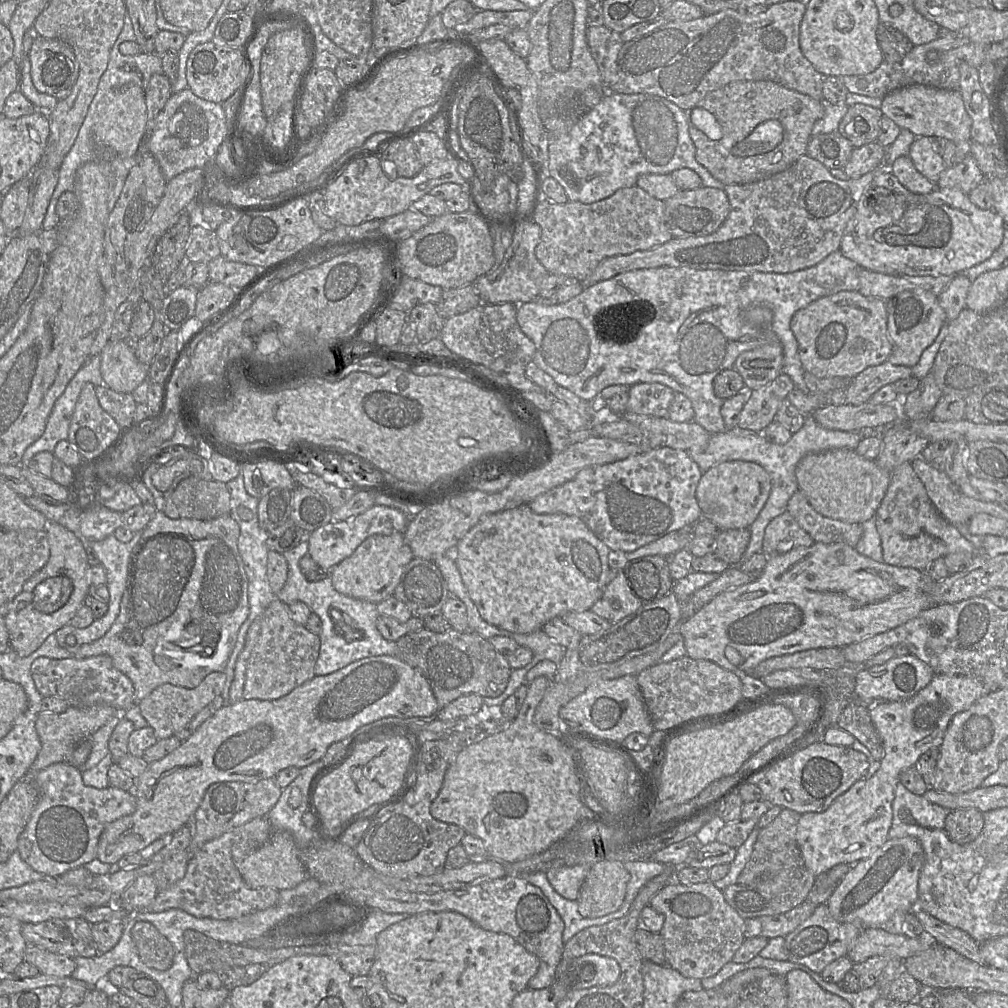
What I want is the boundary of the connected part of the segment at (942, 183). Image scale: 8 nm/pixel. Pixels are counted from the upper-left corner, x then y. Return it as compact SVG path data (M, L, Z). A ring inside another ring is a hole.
M968 154L959 164L946 168L936 183L937 188L954 188L969 194L986 178L981 172L976 159Z

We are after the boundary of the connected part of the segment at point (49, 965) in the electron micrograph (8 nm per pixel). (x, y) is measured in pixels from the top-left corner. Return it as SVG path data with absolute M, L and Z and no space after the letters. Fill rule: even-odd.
M34 945L26 946L24 960L34 965L41 974L49 976L68 977L76 967L74 959Z

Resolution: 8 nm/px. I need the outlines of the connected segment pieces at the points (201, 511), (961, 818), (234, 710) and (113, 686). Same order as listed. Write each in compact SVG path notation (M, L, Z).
M190 475L179 482L166 500L163 513L171 519L198 520L229 514L230 494L226 483Z
M960 808L948 812L944 828L951 841L965 845L974 841L983 827L982 812L975 808Z
M381 655L364 658L355 661L342 669L327 675L315 675L312 679L304 682L290 693L271 700L260 699L242 699L234 704L223 705L210 718L203 722L181 745L170 754L162 759L150 763L147 770L137 778L134 794L136 796L137 805L136 810L127 816L123 816L112 823L108 824L100 836L97 847L97 858L109 865L118 863L118 861L125 855L131 853L139 853L152 842L163 836L171 836L179 831L182 827L190 823L194 817L196 810L201 804L206 790L209 786L217 782L238 781L245 783L256 783L262 779L274 778L275 775L288 767L303 768L316 761L320 761L327 749L335 742L341 741L356 732L360 727L372 723L374 721L386 717L412 718L412 717L427 717L434 714L437 710L437 700L433 690L427 679L417 670L401 661L395 656Z
M108 655L83 659L70 657L62 660L37 658L31 665L31 675L41 695L65 700L70 706L87 708L107 704L125 713L135 704L132 681L118 670Z

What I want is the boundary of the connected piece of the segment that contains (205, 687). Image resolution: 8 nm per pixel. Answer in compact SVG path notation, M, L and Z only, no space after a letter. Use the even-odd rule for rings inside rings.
M212 672L195 688L185 688L172 684L163 684L137 703L140 713L154 730L158 740L175 735L184 728L192 718L209 704L216 696L221 695L225 685L225 672Z

